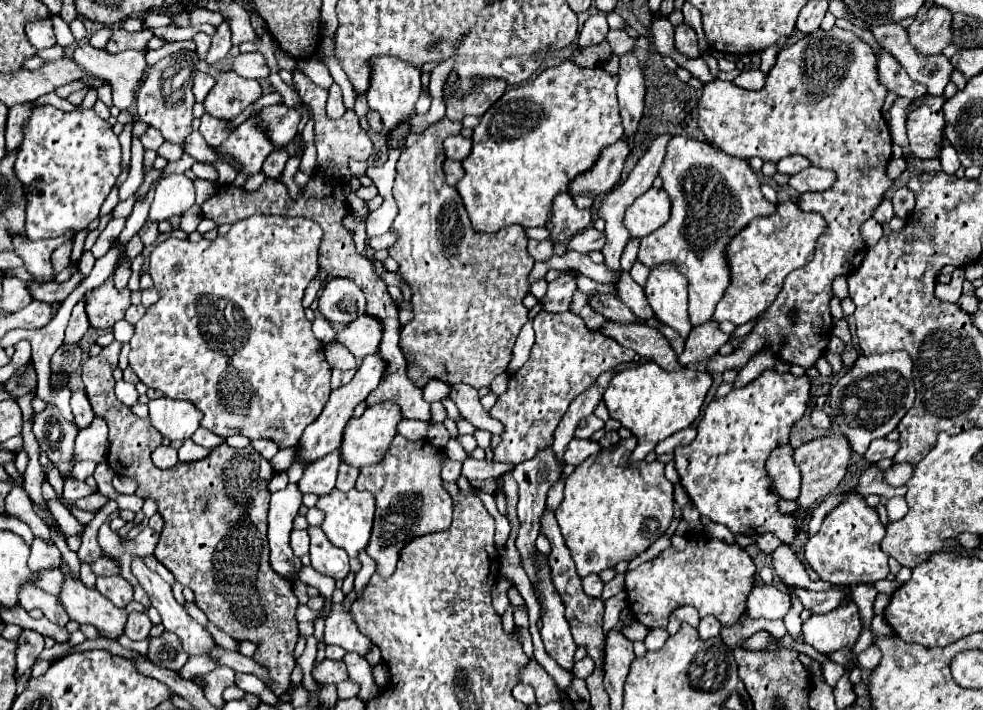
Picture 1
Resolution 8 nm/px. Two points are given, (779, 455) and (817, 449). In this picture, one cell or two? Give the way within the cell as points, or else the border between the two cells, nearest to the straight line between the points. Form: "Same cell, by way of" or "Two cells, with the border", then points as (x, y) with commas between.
Two cells, with the border (794, 449), (793, 459), (795, 465), (799, 468), (799, 473), (801, 473), (800, 495), (794, 501)

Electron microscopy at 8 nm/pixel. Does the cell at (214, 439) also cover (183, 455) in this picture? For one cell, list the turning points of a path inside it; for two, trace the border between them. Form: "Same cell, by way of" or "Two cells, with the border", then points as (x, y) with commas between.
Two cells, with the border (191, 439), (196, 444), (199, 444), (204, 448), (212, 449)

